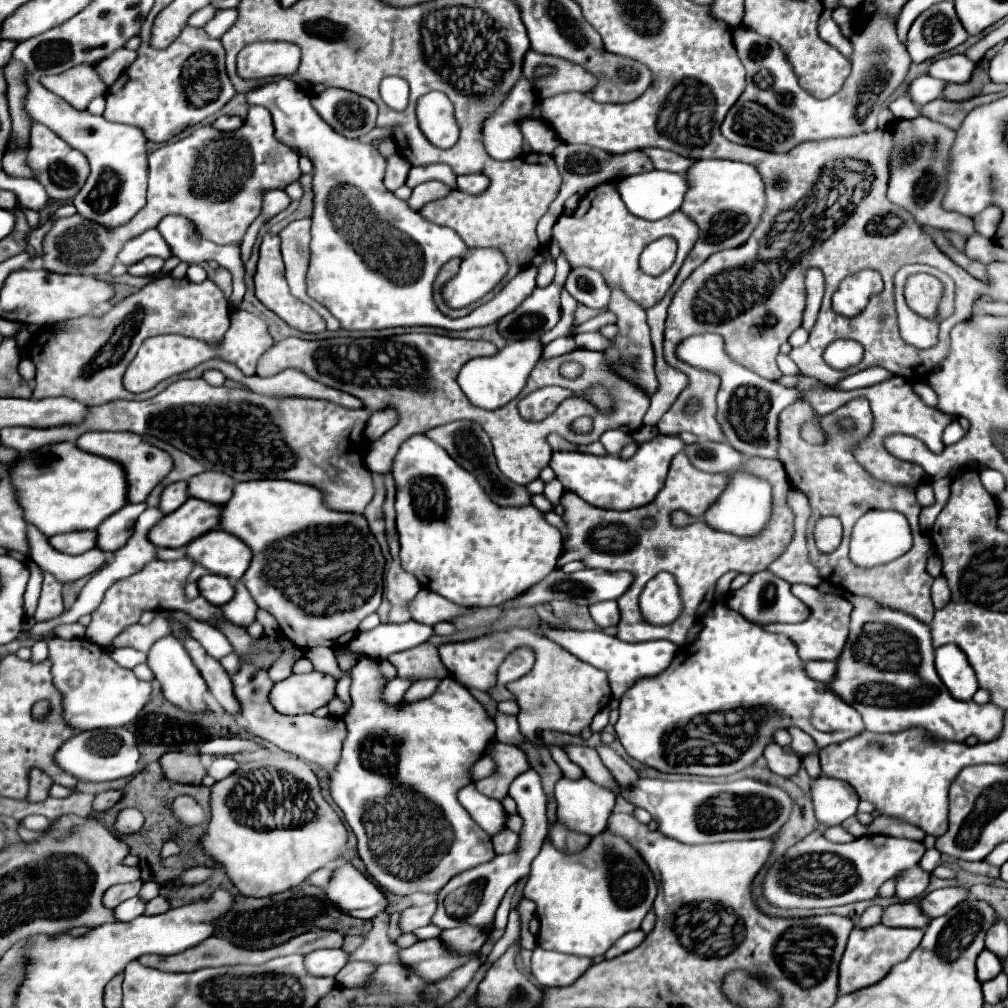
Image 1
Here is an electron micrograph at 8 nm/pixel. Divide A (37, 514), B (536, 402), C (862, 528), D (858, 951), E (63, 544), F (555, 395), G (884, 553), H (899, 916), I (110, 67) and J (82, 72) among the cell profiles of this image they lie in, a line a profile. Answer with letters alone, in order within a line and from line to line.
A
B F
C G
D
E
H
I
J

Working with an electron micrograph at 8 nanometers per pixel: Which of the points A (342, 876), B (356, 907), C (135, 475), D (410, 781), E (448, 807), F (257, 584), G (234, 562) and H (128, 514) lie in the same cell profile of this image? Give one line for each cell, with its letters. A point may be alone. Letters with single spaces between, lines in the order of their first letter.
A B
C
D E
F
G
H

